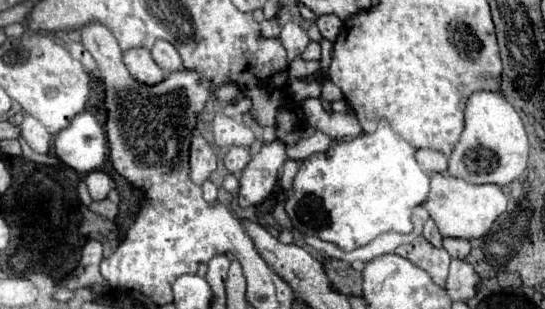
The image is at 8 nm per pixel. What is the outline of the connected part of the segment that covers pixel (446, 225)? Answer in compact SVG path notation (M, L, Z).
M431 174L431 194L423 202L423 208L435 220L443 238L481 238L485 236L493 222L505 212L507 198L497 184L469 184L461 178L445 176L445 174Z

